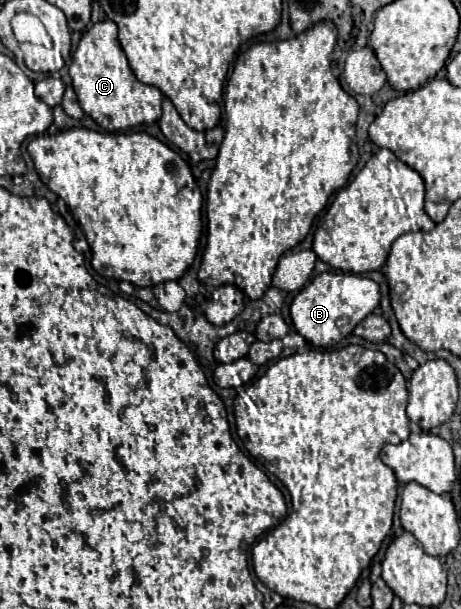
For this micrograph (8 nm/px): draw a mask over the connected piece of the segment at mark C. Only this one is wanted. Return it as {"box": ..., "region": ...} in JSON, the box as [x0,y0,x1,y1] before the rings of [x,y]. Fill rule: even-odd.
{"box":[70,20,162,132],"region":[[[112,20],[94,24],[82,36],[72,56],[70,76],[82,110],[108,132],[128,130],[140,124],[152,124],[162,114],[162,92],[156,86],[142,84],[134,76],[118,44],[118,28]]]}

